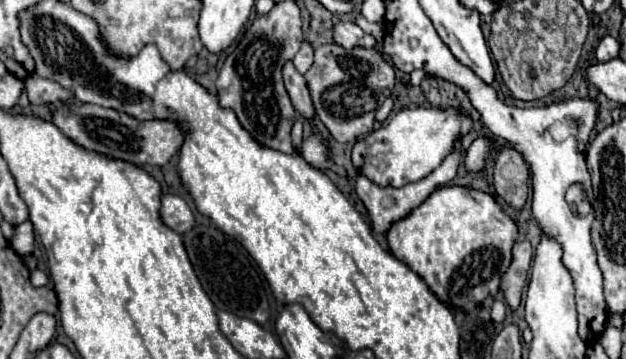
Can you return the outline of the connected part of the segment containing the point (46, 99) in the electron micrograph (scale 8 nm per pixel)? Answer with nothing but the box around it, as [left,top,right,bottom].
[26,75,72,105]

